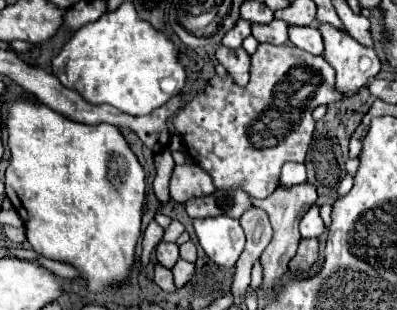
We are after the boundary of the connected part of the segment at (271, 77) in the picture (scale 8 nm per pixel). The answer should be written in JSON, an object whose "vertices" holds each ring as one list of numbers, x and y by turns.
{"vertices":[[260,44,252,56,250,82,246,86,234,84,230,76,210,78,202,90,182,108,182,112,174,116,174,126,180,132,190,158,212,176,216,188,234,188,244,190,254,198,268,198,276,190,276,180,282,164,288,160,306,160,306,152,314,134,312,110,320,104,330,104,340,98,342,94,334,88,334,70,322,56,302,52,292,44]]}

